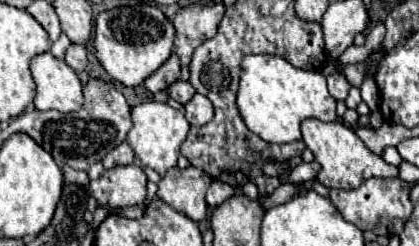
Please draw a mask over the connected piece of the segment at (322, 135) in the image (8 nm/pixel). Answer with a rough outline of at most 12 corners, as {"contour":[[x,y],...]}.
{"contour":[[305,119],[301,133],[317,179],[357,189],[369,177],[397,177],[339,121]]}

